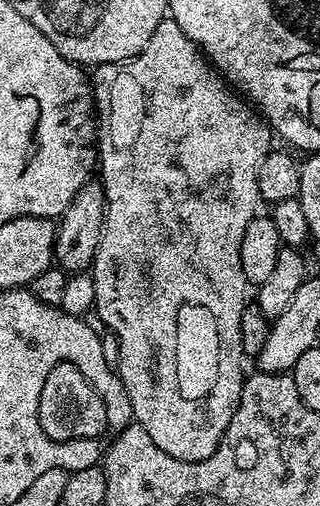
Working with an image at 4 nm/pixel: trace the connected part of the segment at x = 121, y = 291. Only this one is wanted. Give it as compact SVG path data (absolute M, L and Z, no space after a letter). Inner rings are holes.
M170 16L165 17L158 28L154 28L150 44L146 44L146 48L142 48L138 56L127 58L125 62L111 62L95 67L91 71L90 81L94 101L102 115L98 122L98 178L104 188L104 227L90 267L96 297L94 308L105 327L116 333L116 342L120 345L118 373L126 388L126 396L130 396L135 425L146 428L146 432L150 432L150 440L154 440L154 444L158 444L162 452L170 452L170 456L178 460L206 460L206 456L214 456L234 416L244 387L246 355L243 352L240 327L246 305L246 283L242 272L242 236L246 233L246 224L257 217L256 206L261 205L258 164L262 164L268 151L273 149L274 131L225 81L220 71L208 61L204 51L194 40L190 40L190 36L186 36L186 32L182 32L182 28L178 28L178 24Z

